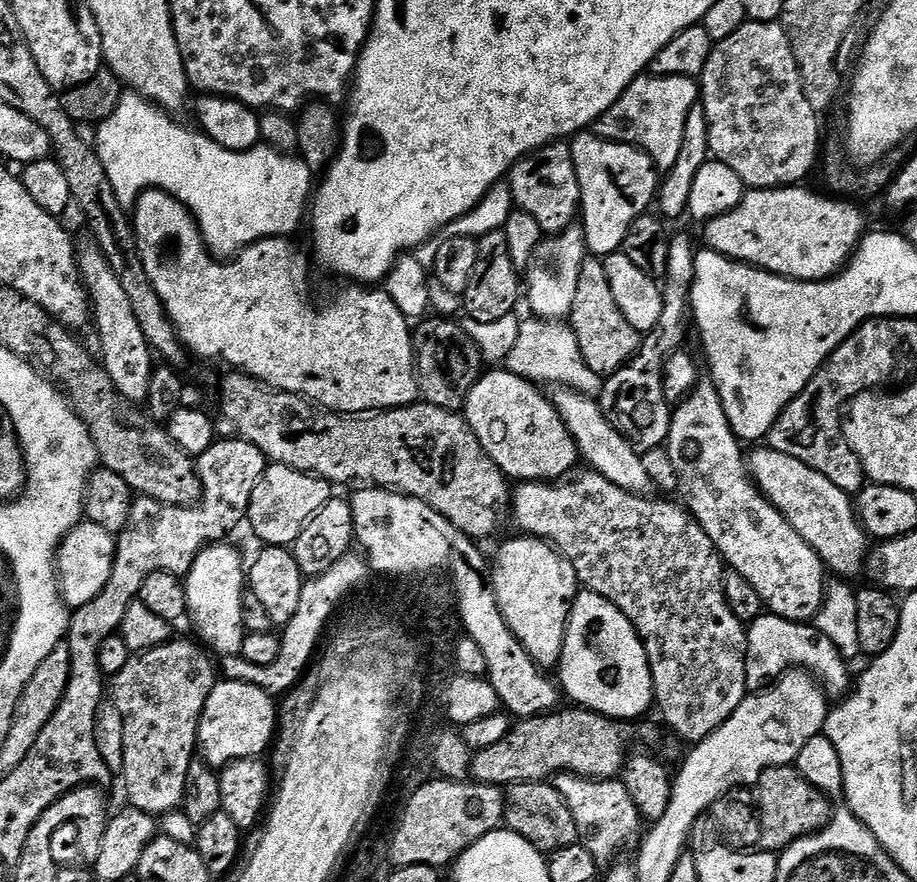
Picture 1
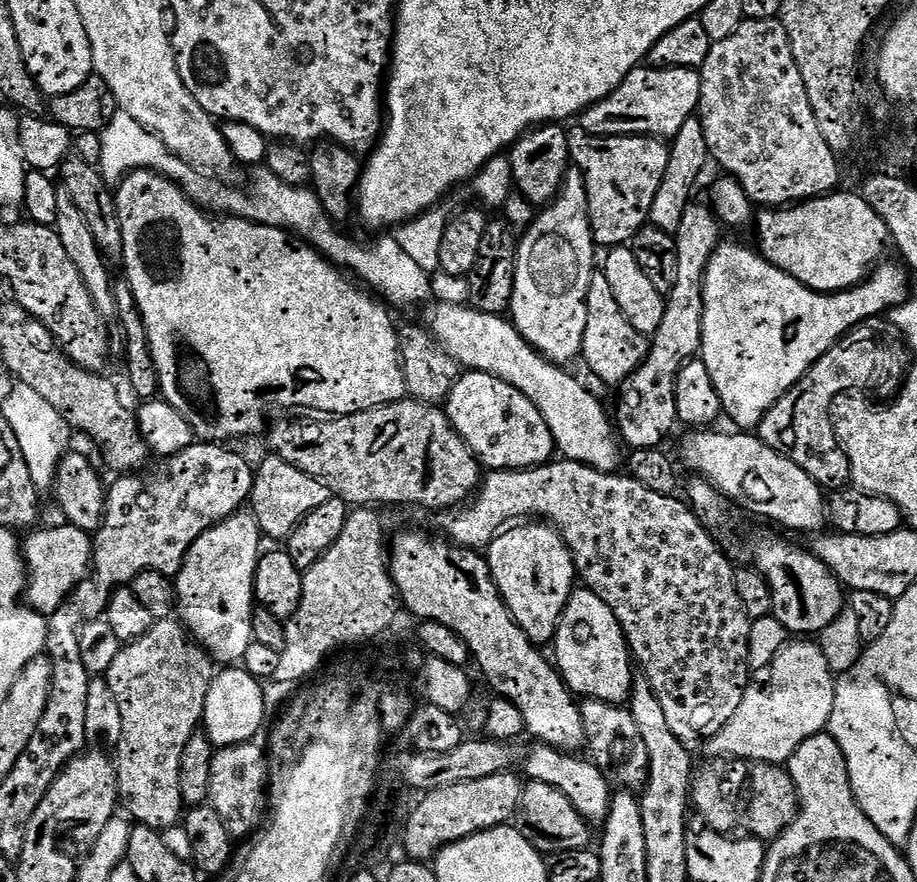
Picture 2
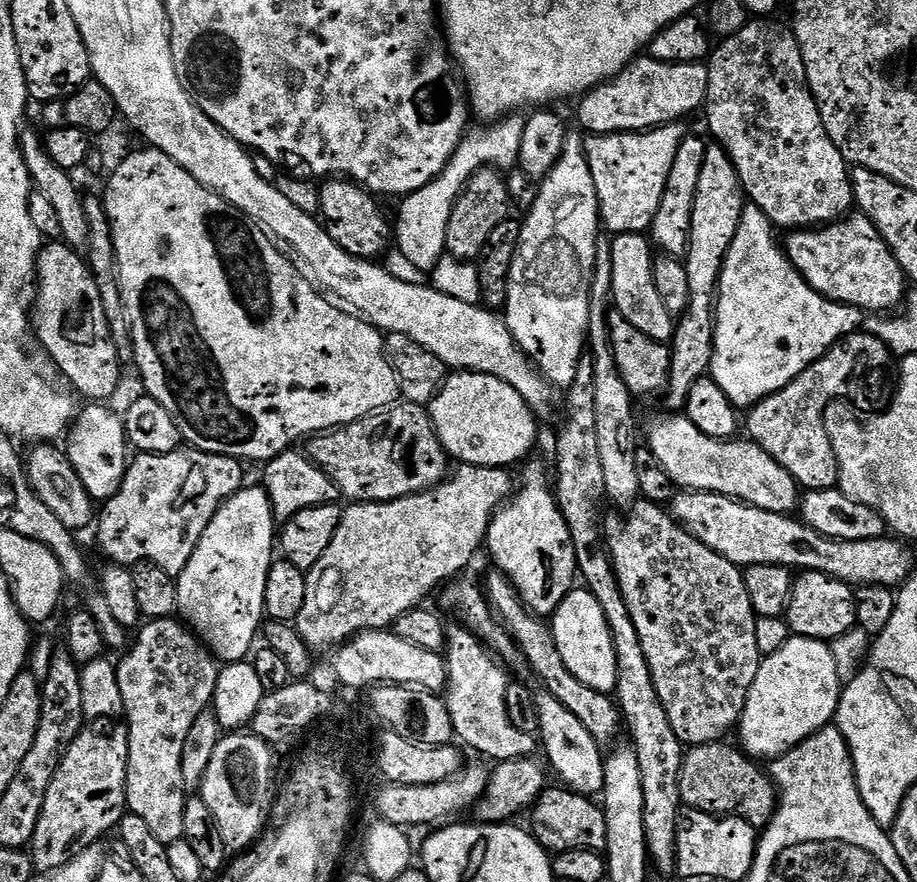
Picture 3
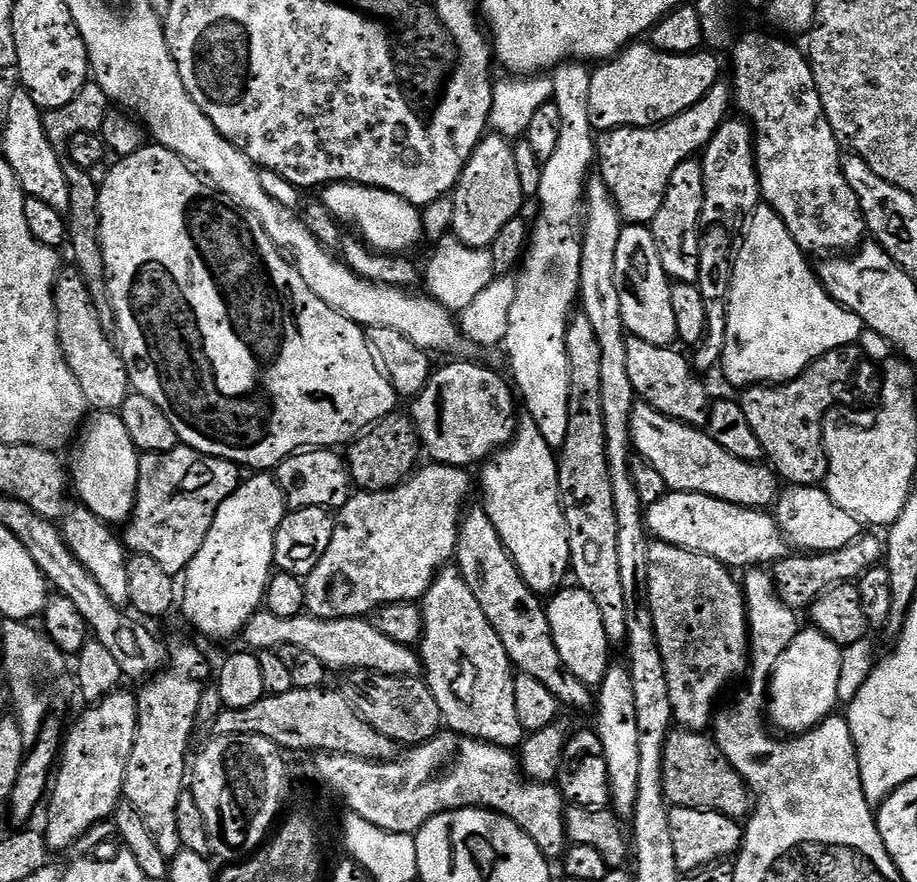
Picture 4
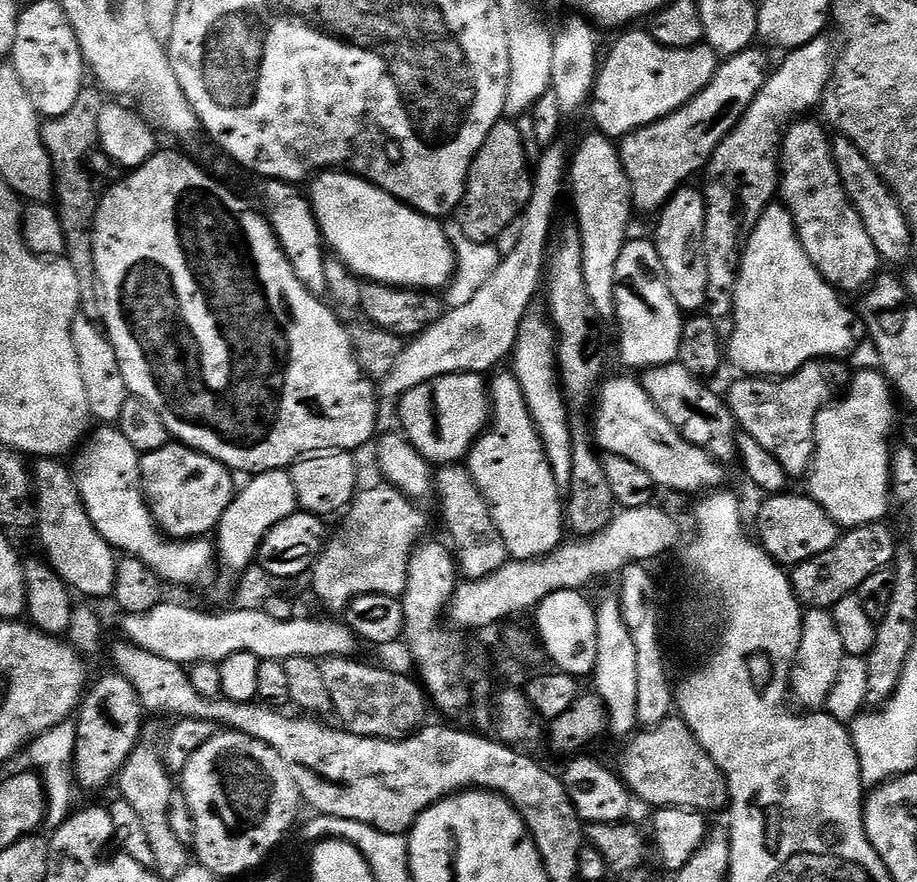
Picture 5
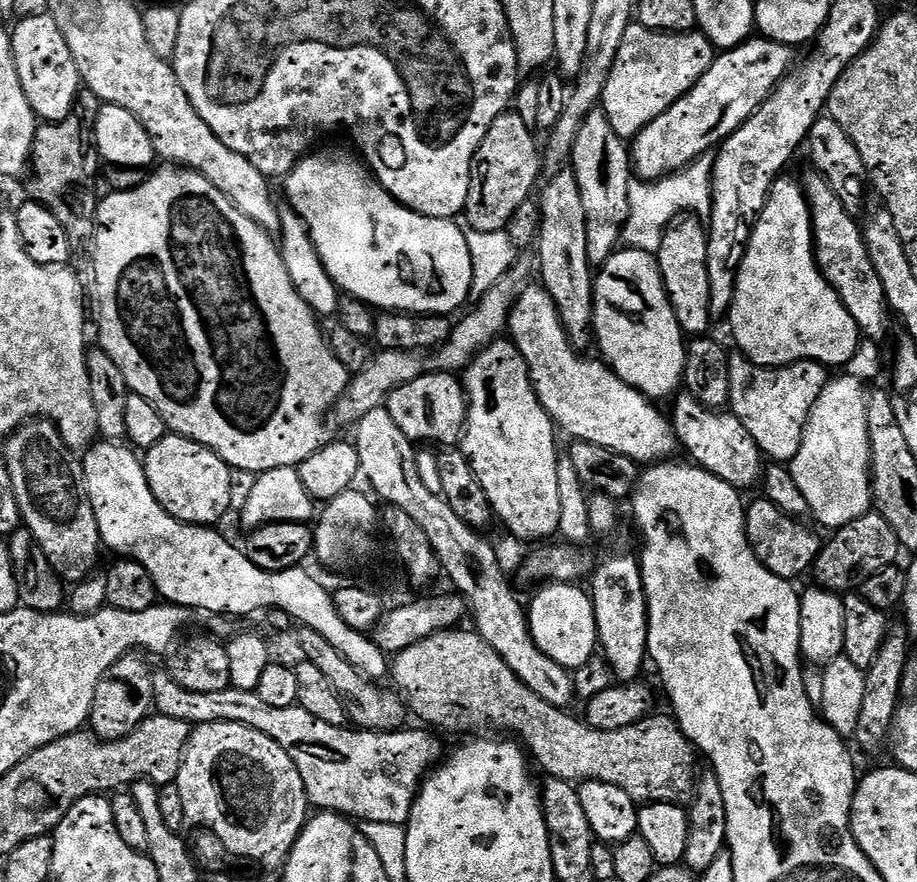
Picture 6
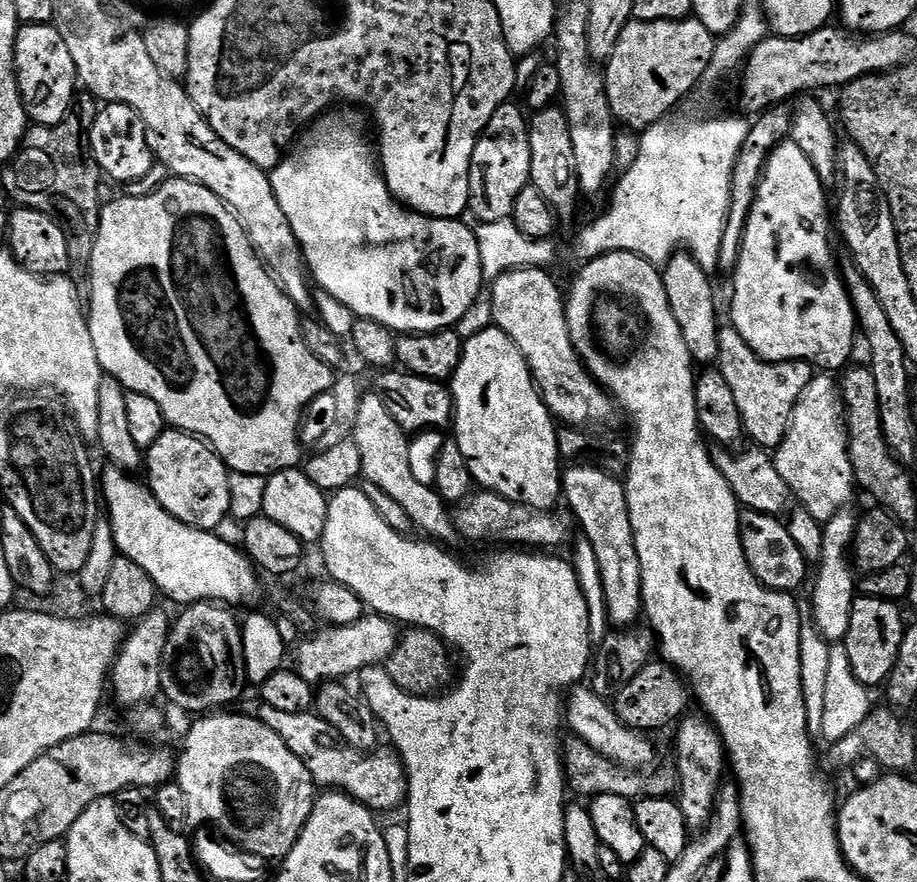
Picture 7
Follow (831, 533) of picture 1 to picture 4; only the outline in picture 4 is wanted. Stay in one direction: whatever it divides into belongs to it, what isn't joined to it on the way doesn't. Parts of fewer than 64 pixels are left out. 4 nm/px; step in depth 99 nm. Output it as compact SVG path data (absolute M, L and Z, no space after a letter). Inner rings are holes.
M640 402L632 409L632 421L630 422L632 431L632 447L662 478L666 478L669 489L674 492L697 492L713 496L719 500L725 500L731 504L737 504L743 508L759 508L768 510L775 505L778 499L778 477L771 467L760 462L734 458L718 442L714 442L707 431L691 424L681 424L679 420L672 420L669 416L663 416L660 412L655 412L650 405Z

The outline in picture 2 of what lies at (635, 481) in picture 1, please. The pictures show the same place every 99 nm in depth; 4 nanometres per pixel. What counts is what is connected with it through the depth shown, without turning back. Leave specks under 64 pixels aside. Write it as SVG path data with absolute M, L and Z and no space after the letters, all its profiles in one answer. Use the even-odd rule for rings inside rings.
M437 303L435 307L430 331L436 341L455 358L461 369L489 372L514 386L514 390L526 394L526 398L538 406L538 414L546 418L546 426L550 426L552 441L556 443L556 452L563 459L588 464L599 472L616 472L619 464L621 467L622 444L609 413L608 416L604 413L599 398L587 392L567 372L567 367L553 364L547 357L541 356L524 341L515 324L503 315L486 314L462 304Z

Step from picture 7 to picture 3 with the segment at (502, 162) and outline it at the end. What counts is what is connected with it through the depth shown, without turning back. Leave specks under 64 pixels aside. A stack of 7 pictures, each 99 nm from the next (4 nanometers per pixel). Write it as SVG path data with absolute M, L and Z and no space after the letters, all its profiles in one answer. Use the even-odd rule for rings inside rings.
M484 166L467 181L464 190L465 192L457 198L456 205L448 212L444 247L449 256L476 262L483 257L490 234L494 234L496 227L509 219L508 181L497 169Z

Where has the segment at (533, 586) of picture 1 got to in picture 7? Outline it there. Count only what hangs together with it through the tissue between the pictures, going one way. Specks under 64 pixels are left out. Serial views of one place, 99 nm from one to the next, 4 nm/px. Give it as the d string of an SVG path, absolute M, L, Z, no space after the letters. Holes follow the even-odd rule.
M487 327L463 341L460 364L450 379L456 445L468 459L473 481L481 489L495 492L510 503L555 509L555 504L562 500L562 461L556 441L557 425L544 405L540 389L532 378L532 367L528 365L522 350L518 350L518 346L501 328Z

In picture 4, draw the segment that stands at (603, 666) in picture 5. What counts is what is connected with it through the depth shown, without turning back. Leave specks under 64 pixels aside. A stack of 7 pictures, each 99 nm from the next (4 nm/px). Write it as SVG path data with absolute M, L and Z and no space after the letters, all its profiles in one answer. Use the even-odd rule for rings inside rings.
M613 663L606 675L599 681L600 692L598 688L598 708L600 704L600 713L596 716L596 725L594 731L596 737L602 742L602 750L606 758L606 770L608 771L608 781L612 791L611 807L617 816L621 818L631 817L636 799L638 798L638 774L640 773L640 759L638 758L638 718L634 710L634 686L628 673L627 667L623 663Z

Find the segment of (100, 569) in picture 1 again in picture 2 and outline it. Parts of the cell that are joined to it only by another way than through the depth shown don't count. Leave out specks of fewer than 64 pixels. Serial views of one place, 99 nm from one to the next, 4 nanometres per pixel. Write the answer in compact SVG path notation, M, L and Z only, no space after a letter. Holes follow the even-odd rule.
M60 522L57 528L44 528L41 532L32 530L27 533L28 541L22 544L22 555L26 565L26 603L35 612L50 614L62 606L62 602L88 577L92 567L93 537L87 532L78 530L73 524Z

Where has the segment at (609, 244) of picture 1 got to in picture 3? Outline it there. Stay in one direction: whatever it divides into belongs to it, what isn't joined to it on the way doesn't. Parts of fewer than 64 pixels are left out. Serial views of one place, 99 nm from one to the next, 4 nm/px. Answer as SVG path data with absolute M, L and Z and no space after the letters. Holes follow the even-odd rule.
M683 123L664 124L647 132L615 132L609 136L584 136L590 170L594 174L594 186L598 190L600 218L605 229L612 234L622 232L647 233L654 222L654 214L658 214L662 194L668 189L670 166L674 166L674 158L678 155L678 146L682 146L686 135Z

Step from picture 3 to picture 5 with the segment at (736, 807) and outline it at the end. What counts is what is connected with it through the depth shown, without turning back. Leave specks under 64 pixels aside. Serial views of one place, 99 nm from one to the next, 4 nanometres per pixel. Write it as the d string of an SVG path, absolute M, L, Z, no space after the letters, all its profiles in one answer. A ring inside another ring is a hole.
M670 715L658 726L637 731L625 744L628 745L624 748L618 772L637 801L645 800L656 810L689 808L705 814L720 812L723 808L725 811L729 807L728 779L679 715Z

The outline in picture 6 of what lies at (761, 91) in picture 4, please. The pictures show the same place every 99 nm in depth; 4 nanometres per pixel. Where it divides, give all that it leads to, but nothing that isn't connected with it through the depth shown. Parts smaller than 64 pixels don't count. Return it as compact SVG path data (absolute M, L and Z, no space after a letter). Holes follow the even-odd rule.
M809 170L802 176L804 196L812 212L812 239L816 249L816 264L828 285L836 291L842 306L850 310L850 318L859 326L867 339L884 342L888 336L888 299L882 290L882 278L870 262L868 247L861 225L848 213L845 197L841 196L831 180L817 170Z

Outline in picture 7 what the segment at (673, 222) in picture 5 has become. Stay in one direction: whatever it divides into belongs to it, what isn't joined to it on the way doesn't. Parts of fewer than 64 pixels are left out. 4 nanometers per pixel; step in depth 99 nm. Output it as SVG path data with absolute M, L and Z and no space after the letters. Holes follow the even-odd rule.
M679 251L663 265L662 275L666 286L666 298L674 314L674 322L682 330L682 338L690 350L693 361L708 366L716 360L720 328L716 324L716 292L712 289L709 273L705 272L691 252Z

